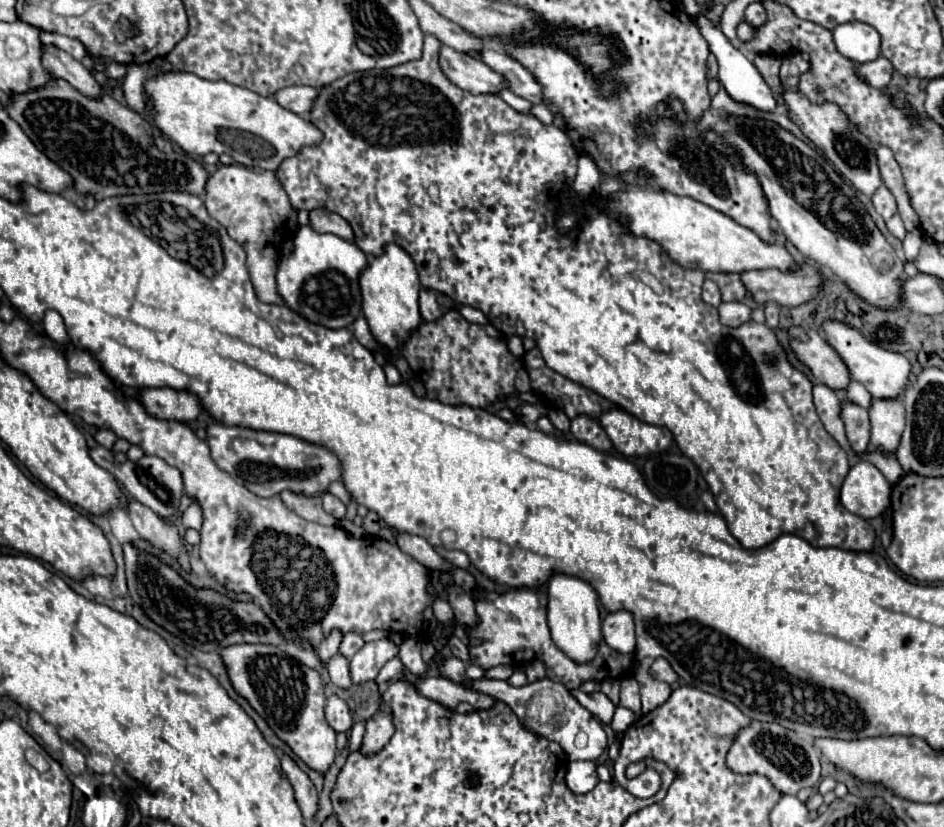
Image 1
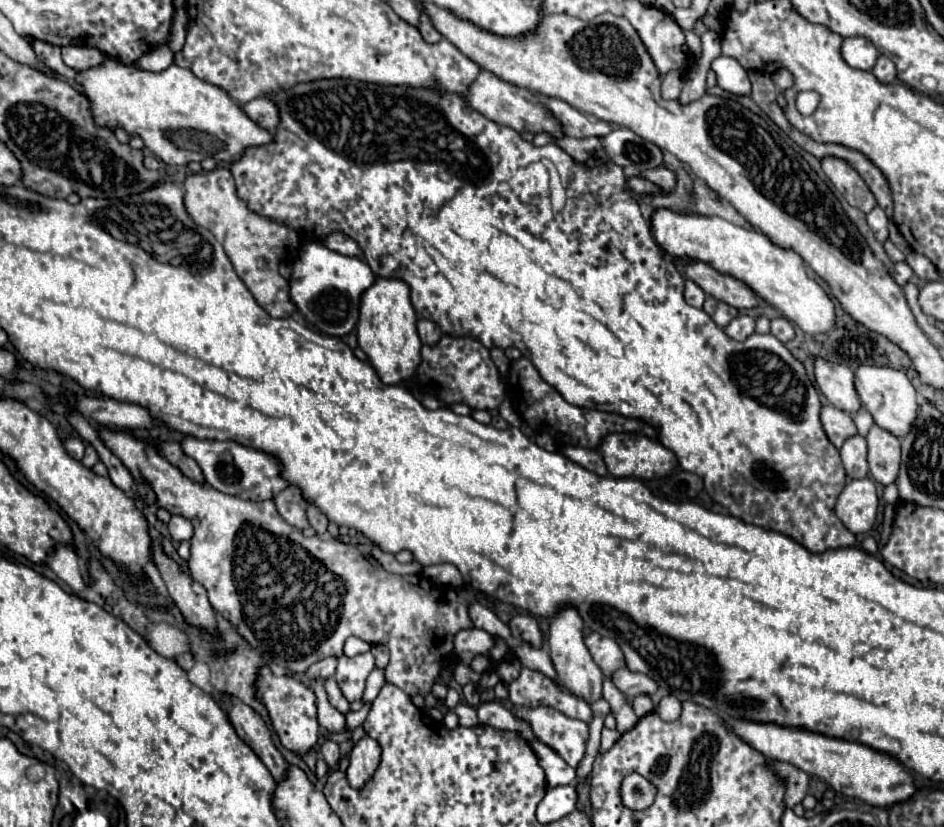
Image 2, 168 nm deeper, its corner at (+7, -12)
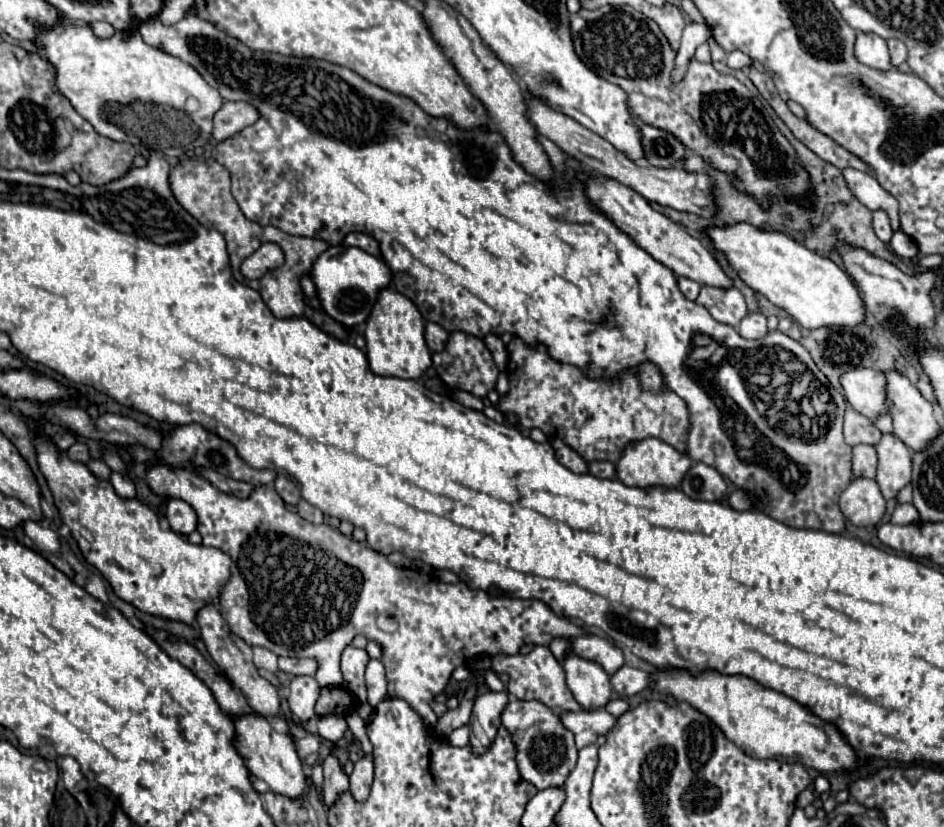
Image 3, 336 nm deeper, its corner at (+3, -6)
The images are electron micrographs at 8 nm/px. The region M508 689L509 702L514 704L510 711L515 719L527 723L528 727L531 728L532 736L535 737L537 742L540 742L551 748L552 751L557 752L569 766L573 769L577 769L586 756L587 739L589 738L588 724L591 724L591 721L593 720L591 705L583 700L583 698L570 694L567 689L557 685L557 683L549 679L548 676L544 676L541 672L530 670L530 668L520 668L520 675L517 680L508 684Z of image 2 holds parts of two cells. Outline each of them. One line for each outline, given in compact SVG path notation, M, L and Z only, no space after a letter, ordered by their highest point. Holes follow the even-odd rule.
M520 668L520 675L517 680L508 684L508 689L509 702L515 706L535 707L545 704L586 724L591 724L593 720L593 711L587 701L570 694L567 689L541 672Z
M538 704L535 707L514 705L510 711L515 719L527 723L528 727L531 728L532 736L535 737L537 742L557 752L573 769L579 767L586 756L587 739L589 738L589 726L586 722L569 718L559 710L545 704Z

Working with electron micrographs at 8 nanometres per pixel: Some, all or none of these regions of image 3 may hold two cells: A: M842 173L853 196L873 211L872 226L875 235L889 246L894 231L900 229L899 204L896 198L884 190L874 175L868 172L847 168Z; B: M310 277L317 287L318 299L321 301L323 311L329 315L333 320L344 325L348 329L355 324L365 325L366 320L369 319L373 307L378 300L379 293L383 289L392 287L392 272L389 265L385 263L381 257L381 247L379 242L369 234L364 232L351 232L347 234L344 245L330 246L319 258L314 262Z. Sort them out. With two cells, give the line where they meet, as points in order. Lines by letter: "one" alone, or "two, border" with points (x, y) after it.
A: two, border (873, 211), (881, 209), (889, 218), (890, 227), (894, 230)
B: two, border (343, 245), (356, 246), (373, 255), (380, 256)

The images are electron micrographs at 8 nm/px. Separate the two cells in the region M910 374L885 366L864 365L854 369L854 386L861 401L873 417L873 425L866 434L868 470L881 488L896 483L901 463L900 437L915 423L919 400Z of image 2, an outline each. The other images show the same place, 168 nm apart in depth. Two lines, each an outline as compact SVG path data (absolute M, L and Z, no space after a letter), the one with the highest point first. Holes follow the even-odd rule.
M864 365L854 369L854 386L861 407L871 413L875 424L898 437L908 433L908 429L915 423L918 412L919 400L912 381L910 374L885 366Z
M873 423L866 434L868 470L881 488L896 483L901 463L900 437Z

